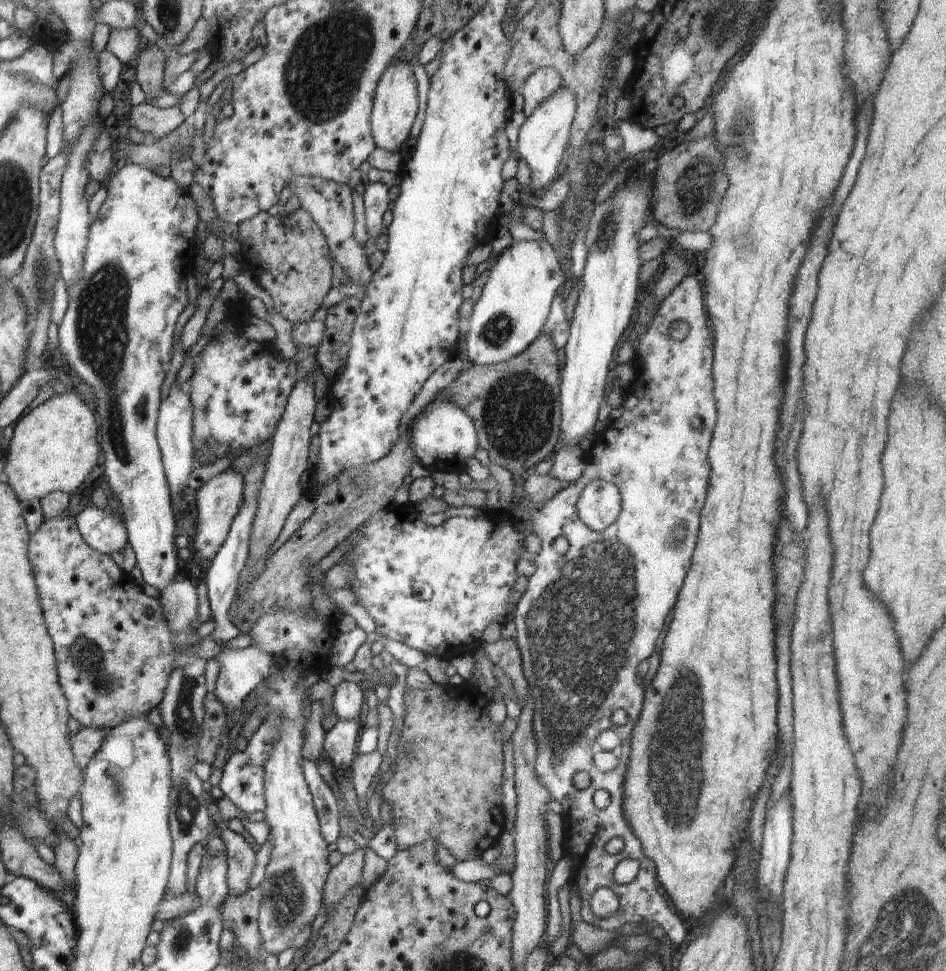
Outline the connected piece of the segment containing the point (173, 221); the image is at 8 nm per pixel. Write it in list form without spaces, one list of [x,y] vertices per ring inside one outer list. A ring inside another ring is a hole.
[[[126,163],[118,170],[114,176],[104,184],[106,187],[106,200],[100,206],[98,214],[91,219],[90,232],[88,234],[88,244],[84,250],[84,260],[82,260],[82,270],[80,276],[74,284],[66,286],[69,293],[68,307],[60,325],[58,325],[58,349],[62,352],[63,360],[67,365],[67,373],[73,378],[74,382],[88,384],[95,390],[96,401],[98,402],[98,418],[100,419],[100,438],[102,438],[103,461],[105,464],[104,476],[106,485],[112,489],[114,495],[122,503],[124,523],[128,536],[127,542],[134,550],[136,562],[140,572],[142,572],[144,585],[149,587],[154,593],[164,590],[170,582],[177,578],[178,558],[176,548],[176,521],[173,514],[169,486],[162,462],[161,450],[156,436],[156,420],[158,418],[158,408],[162,400],[160,388],[166,377],[166,372],[170,368],[172,359],[172,338],[176,330],[176,322],[184,308],[188,306],[188,280],[194,276],[198,257],[198,242],[196,236],[196,226],[200,222],[198,208],[190,196],[189,189],[182,188],[172,177],[158,176],[154,170],[142,168],[137,164]]]

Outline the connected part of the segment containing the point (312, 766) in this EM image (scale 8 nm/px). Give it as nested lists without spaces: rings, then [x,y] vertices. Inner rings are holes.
[[[302,760],[302,774],[308,784],[308,790],[313,798],[313,805],[319,820],[322,838],[328,844],[336,842],[339,835],[340,820],[334,792],[319,775],[316,762]]]

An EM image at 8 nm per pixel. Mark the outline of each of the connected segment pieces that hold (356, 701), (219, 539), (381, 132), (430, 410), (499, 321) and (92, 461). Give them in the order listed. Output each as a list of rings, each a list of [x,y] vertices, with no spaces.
[[[342,681],[336,686],[333,697],[333,711],[338,719],[352,720],[359,718],[365,704],[360,686],[352,681]]]
[[[236,470],[222,471],[222,473],[208,480],[206,484],[201,486],[196,492],[196,506],[198,516],[196,518],[196,533],[194,542],[190,544],[190,550],[194,555],[194,560],[198,563],[198,569],[202,574],[206,574],[212,558],[216,556],[216,552],[222,548],[226,536],[230,532],[232,520],[239,511],[241,502],[243,501],[243,476]]]
[[[396,54],[384,70],[373,98],[371,130],[375,145],[382,150],[399,150],[410,134],[410,128],[418,112],[418,90],[414,69],[410,61]]]
[[[444,390],[438,392],[434,400],[431,400],[419,414],[412,420],[409,427],[412,434],[412,448],[416,459],[430,472],[456,472],[464,473],[468,460],[474,456],[479,447],[475,424],[460,406],[456,406]]]
[[[546,238],[515,240],[490,268],[490,275],[467,322],[466,356],[474,365],[507,361],[526,350],[542,332],[556,293],[569,280]]]
[[[68,387],[65,394],[54,395],[30,410],[13,428],[13,437],[5,452],[7,483],[19,502],[41,499],[54,491],[72,493],[88,476],[98,460],[98,426],[88,404]]]

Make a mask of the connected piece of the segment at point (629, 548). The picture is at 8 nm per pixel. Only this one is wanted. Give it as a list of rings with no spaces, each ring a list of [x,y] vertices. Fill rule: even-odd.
[[[685,273],[683,279],[678,283],[678,286],[676,286],[670,294],[666,295],[664,300],[658,305],[656,314],[654,315],[654,318],[650,320],[650,324],[635,336],[635,354],[630,362],[635,368],[635,374],[631,384],[624,390],[625,400],[623,400],[624,412],[622,413],[622,416],[616,420],[610,420],[608,426],[606,426],[600,436],[596,438],[594,444],[591,446],[593,454],[592,460],[585,464],[580,478],[570,484],[566,484],[554,494],[550,500],[544,500],[542,504],[534,506],[534,510],[532,510],[532,516],[530,516],[532,530],[533,533],[542,540],[542,546],[540,546],[540,550],[538,550],[536,554],[529,556],[531,560],[534,560],[534,564],[536,564],[536,572],[528,577],[526,590],[516,605],[513,618],[514,624],[516,625],[514,639],[519,646],[523,673],[529,686],[530,696],[532,696],[532,700],[534,700],[533,730],[536,748],[538,748],[538,756],[536,757],[534,770],[536,770],[536,776],[538,776],[540,784],[542,784],[542,786],[548,790],[548,794],[562,806],[561,818],[563,820],[563,838],[564,840],[570,839],[572,841],[571,851],[573,859],[572,864],[570,864],[572,876],[570,876],[569,885],[571,886],[575,883],[576,890],[578,890],[578,894],[580,894],[581,916],[587,923],[592,924],[592,926],[614,932],[616,937],[620,936],[620,929],[626,922],[642,925],[645,929],[658,924],[658,926],[662,926],[665,930],[665,940],[666,938],[670,938],[670,940],[676,942],[676,944],[682,942],[682,940],[686,938],[686,929],[684,929],[684,924],[682,924],[678,912],[676,912],[674,908],[670,908],[667,898],[664,898],[658,891],[654,862],[644,854],[640,840],[636,838],[636,834],[632,832],[632,828],[630,828],[630,824],[628,824],[628,820],[626,820],[626,816],[624,816],[624,806],[622,806],[622,804],[624,804],[624,778],[626,778],[628,762],[630,760],[632,732],[633,728],[636,726],[636,722],[638,722],[638,718],[640,718],[642,704],[644,704],[644,688],[640,686],[642,680],[640,680],[640,676],[638,676],[638,664],[654,652],[654,646],[656,646],[656,642],[658,642],[658,636],[660,636],[660,632],[662,632],[662,626],[664,626],[664,622],[666,622],[666,616],[668,616],[668,612],[670,612],[670,610],[674,608],[674,604],[676,604],[678,590],[682,588],[684,579],[690,568],[693,550],[698,538],[698,526],[700,526],[701,522],[700,514],[702,506],[704,506],[704,498],[706,498],[706,488],[708,488],[708,472],[710,472],[710,468],[708,468],[708,456],[706,456],[706,452],[708,452],[708,444],[710,444],[710,438],[712,438],[712,428],[714,428],[714,422],[716,422],[716,408],[714,408],[714,398],[712,398],[713,332],[710,326],[708,326],[706,314],[707,310],[705,309],[703,295],[700,291],[698,280],[696,280],[693,273]],[[676,321],[683,321],[688,326],[688,334],[680,342],[678,342],[678,340],[672,340],[673,337],[670,336],[669,332],[671,326]],[[696,414],[700,414],[700,416],[704,418],[706,428],[700,428],[700,430],[692,428],[692,420],[694,420]],[[592,480],[603,480],[610,484],[615,484],[616,488],[620,491],[621,496],[622,508],[620,514],[618,514],[618,518],[616,518],[616,522],[610,524],[608,528],[604,528],[602,532],[594,532],[594,530],[588,528],[588,526],[578,518],[578,511],[576,508],[576,502],[578,497],[581,496],[584,486],[586,486],[588,482],[592,482]],[[676,522],[680,522],[680,524],[686,522],[686,536],[684,536],[682,542],[674,542],[676,538],[670,536],[670,532],[672,532],[672,528],[674,528]],[[559,536],[566,538],[569,544],[568,551],[564,555],[558,554],[553,548],[553,544]],[[616,710],[624,710],[624,712],[626,712],[628,718],[626,724],[621,726],[612,722],[612,714],[614,714]],[[607,749],[610,752],[613,752],[613,754],[610,754],[610,758],[612,758],[610,764],[616,762],[616,767],[612,768],[612,770],[600,770],[600,768],[598,768],[598,762],[600,762],[602,756],[604,756],[604,754],[600,754],[600,752],[604,752]],[[576,772],[589,773],[591,784],[585,790],[576,790],[574,787],[574,774],[576,774]],[[596,790],[606,790],[606,792],[610,794],[610,804],[608,804],[606,808],[598,809],[598,807],[594,805],[593,796]],[[612,838],[622,838],[624,841],[624,849],[617,854],[609,854],[604,849],[606,843],[609,840],[612,840]],[[624,858],[634,858],[634,860],[639,860],[640,862],[640,870],[638,871],[636,878],[627,885],[618,884],[618,882],[614,880],[613,870],[616,868],[616,864],[618,864],[620,860],[624,860]],[[599,887],[610,887],[614,891],[614,894],[618,896],[619,908],[607,918],[594,914],[590,909],[589,900]]]

